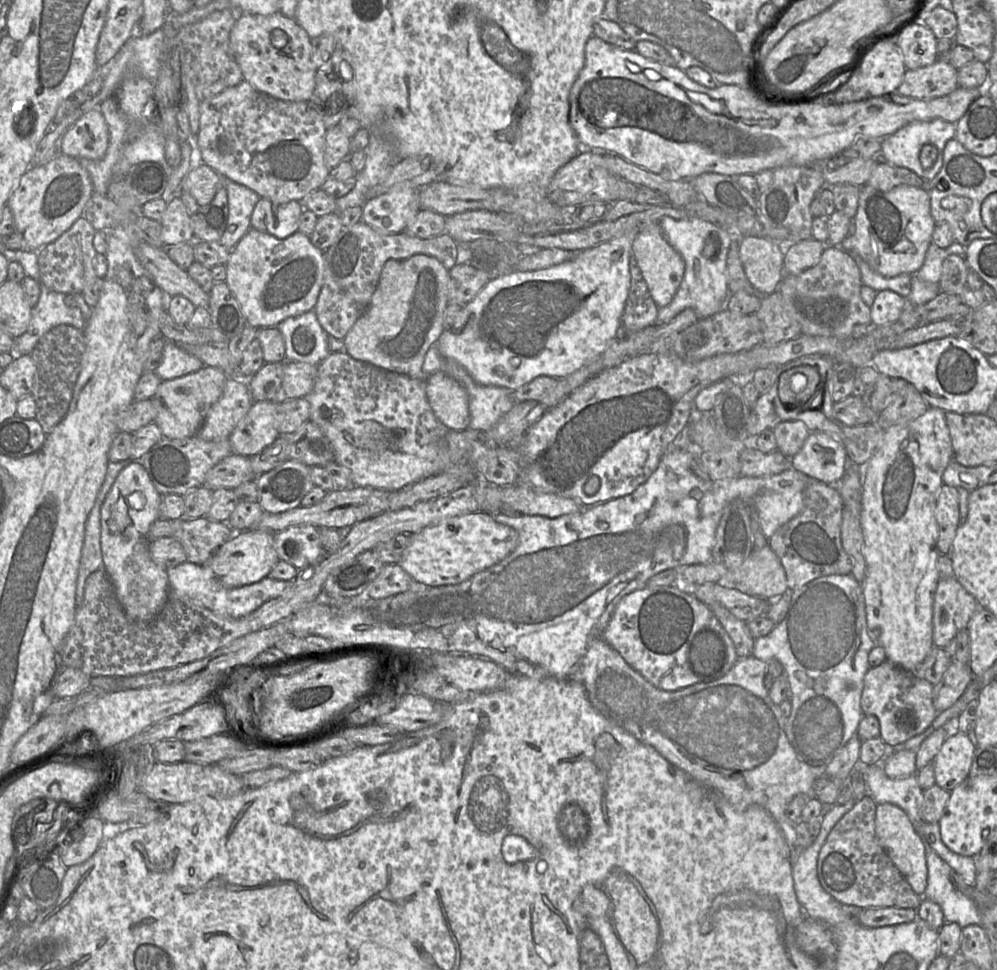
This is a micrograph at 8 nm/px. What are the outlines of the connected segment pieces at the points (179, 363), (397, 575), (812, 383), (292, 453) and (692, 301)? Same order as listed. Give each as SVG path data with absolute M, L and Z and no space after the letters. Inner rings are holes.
M168 341L163 348L162 361L154 372L164 381L196 372L203 367L204 364L200 359L179 344Z
M385 564L365 594L374 599L386 598L410 590L413 583L417 582L399 564Z
M809 365L794 367L780 375L779 397L790 406L802 406L815 394L819 383L820 375L815 368Z
M312 421L304 423L293 433L281 435L273 444L249 459L256 475L268 472L286 460L295 460L308 466L336 462L332 444Z
M662 217L659 226L669 244L681 255L685 263L683 280L673 300L665 307L659 307L656 324L665 324L686 309L693 309L698 319L711 317L723 309L730 296L728 289L727 256L731 245L735 242L734 236L726 229L699 218L674 219Z

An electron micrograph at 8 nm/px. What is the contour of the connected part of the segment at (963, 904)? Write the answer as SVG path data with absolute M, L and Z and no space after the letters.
M926 837L921 840L928 869L927 887L922 898L940 906L945 922L957 923L961 928L980 925L981 916L976 904L958 890L951 880L951 874L955 871L930 847Z

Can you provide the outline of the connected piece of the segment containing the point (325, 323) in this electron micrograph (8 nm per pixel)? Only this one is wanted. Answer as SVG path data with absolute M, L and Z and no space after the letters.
M362 221L344 227L332 246L324 251L323 284L314 307L317 319L328 335L344 340L369 306L386 261L404 260L415 254L432 256L450 270L458 264L458 243L446 233L428 239L406 232L380 234Z

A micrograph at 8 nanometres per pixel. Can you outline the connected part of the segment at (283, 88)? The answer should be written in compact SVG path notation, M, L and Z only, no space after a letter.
M279 11L269 15L237 13L230 32L230 48L243 80L259 92L292 102L311 98L317 71L311 61L311 38L294 18Z

